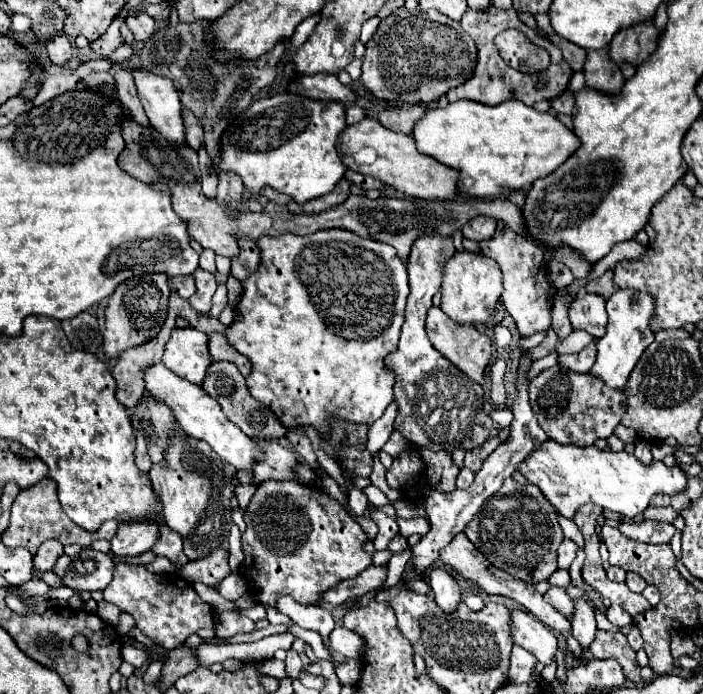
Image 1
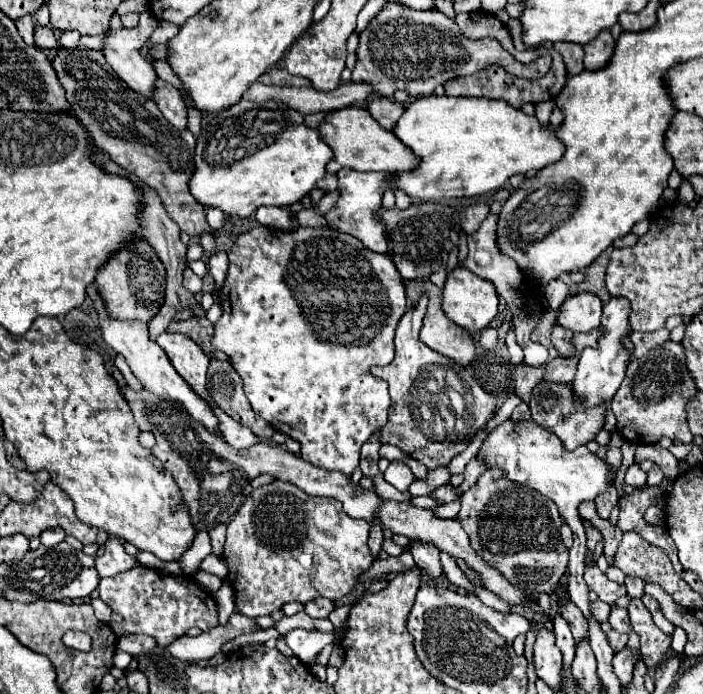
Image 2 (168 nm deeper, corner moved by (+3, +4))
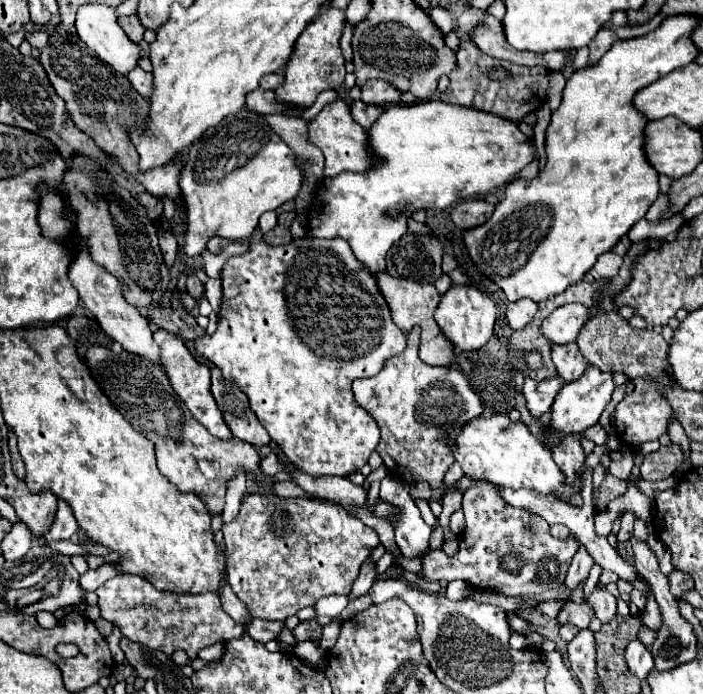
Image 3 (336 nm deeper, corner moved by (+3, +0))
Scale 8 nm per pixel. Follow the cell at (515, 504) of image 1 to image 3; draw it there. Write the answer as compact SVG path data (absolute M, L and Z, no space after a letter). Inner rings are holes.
M478 481L464 493L462 511L466 527L460 537L460 551L454 557L448 557L444 551L428 553L426 561L422 561L422 571L418 573L418 579L428 583L462 579L474 587L490 589L504 595L536 595L556 589L558 585L564 583L570 559L580 547L574 537L568 537L568 541L554 539L550 535L550 525L546 521L534 517L534 513L530 513L528 509L514 509L512 505L506 505L506 501L498 497L498 489L490 487L490 481Z

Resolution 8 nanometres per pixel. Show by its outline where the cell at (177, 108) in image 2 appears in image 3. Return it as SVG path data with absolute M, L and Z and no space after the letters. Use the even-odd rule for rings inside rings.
M136 67L134 71L130 71L128 79L130 79L132 87L134 87L142 97L146 97L146 99L152 97L152 93L154 93L154 79L152 79L150 73L146 73L146 71L142 71L140 67Z

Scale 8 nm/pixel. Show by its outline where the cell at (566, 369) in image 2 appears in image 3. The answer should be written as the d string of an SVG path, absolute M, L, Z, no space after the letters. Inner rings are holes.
M558 375L548 377L546 381L532 381L530 377L524 379L524 397L528 401L528 409L532 415L542 417L546 413L550 413L550 407L554 403L556 393L562 389L562 379Z

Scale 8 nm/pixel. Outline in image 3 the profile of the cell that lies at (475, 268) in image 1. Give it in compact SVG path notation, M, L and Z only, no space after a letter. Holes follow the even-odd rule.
M452 285L440 299L440 305L434 313L434 319L438 321L438 327L442 333L462 351L480 349L486 345L486 341L492 337L494 323L496 323L496 305L494 301L470 285Z

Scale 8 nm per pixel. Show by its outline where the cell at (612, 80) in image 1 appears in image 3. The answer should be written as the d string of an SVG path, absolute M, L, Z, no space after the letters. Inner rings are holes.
M610 27L600 29L596 33L596 37L594 37L594 41L590 41L590 45L588 45L590 47L590 61L588 61L588 65L596 65L600 61L600 57L612 47L614 41L618 41L618 35L614 33L614 29L610 29Z

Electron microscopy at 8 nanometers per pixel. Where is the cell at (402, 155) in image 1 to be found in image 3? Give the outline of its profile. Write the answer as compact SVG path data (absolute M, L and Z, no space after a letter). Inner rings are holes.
M336 99L334 103L328 103L308 125L308 139L322 149L326 157L326 167L324 167L324 177L334 177L342 171L366 171L378 165L378 157L374 155L368 133L350 117L350 105L342 99Z

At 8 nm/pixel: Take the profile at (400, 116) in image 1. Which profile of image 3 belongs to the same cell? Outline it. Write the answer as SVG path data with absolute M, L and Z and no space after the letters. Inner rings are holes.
M354 101L354 103L352 103L352 117L354 117L364 129L370 129L380 115L382 115L382 107L378 107L378 105L364 105L362 101Z

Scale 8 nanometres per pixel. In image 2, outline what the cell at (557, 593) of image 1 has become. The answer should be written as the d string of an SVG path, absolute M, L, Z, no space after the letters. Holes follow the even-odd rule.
M572 601L566 605L566 609L562 609L562 617L566 617L576 643L588 639L588 621L584 619L582 611Z

